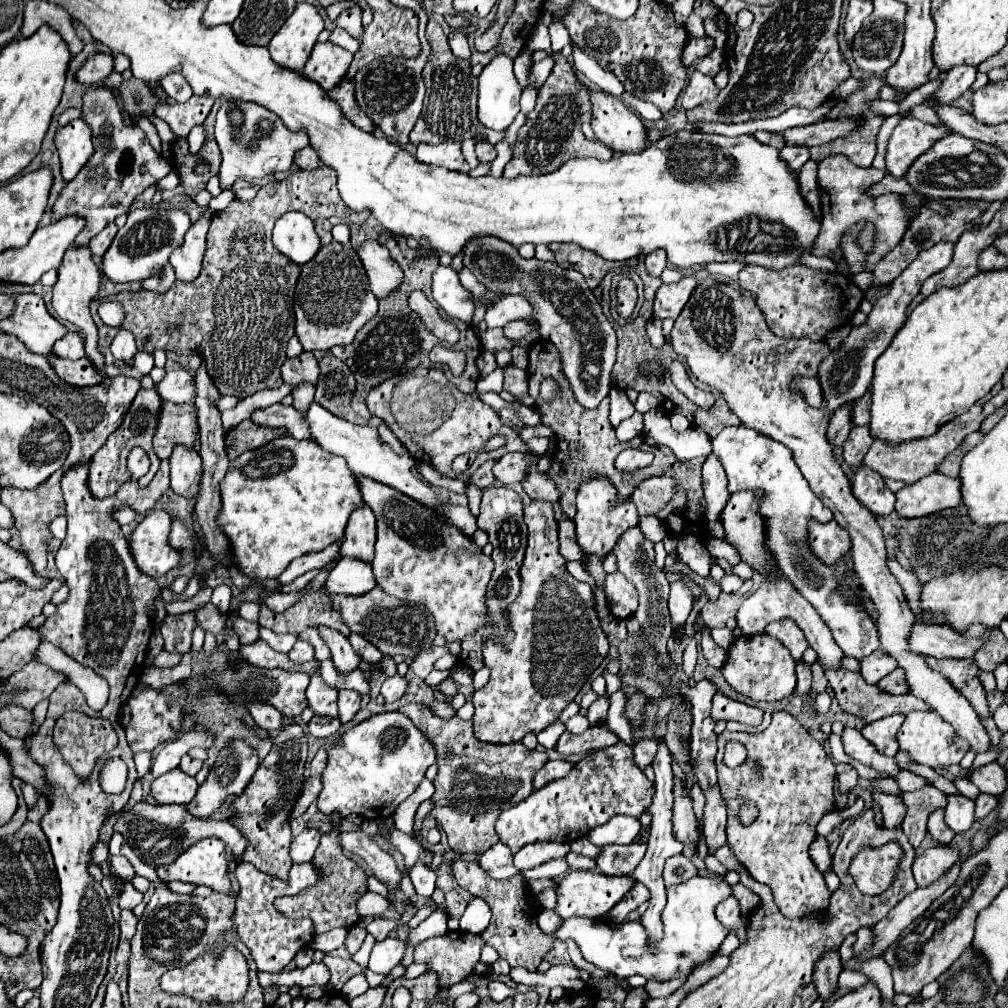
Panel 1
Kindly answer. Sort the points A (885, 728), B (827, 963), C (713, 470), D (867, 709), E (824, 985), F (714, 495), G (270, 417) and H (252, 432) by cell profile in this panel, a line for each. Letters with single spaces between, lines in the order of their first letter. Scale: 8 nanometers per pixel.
A
B E
C F
D
G
H

